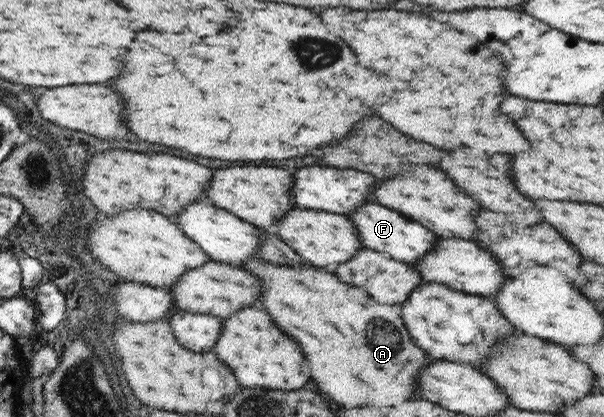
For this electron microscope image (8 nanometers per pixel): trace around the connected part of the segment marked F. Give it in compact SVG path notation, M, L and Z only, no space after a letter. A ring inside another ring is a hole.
M365 202L359 208L355 208L351 214L346 214L355 222L359 232L360 240L364 248L375 250L394 257L397 261L404 261L406 264L417 264L435 248L439 237L432 229L413 221L395 209L386 208L376 202Z

